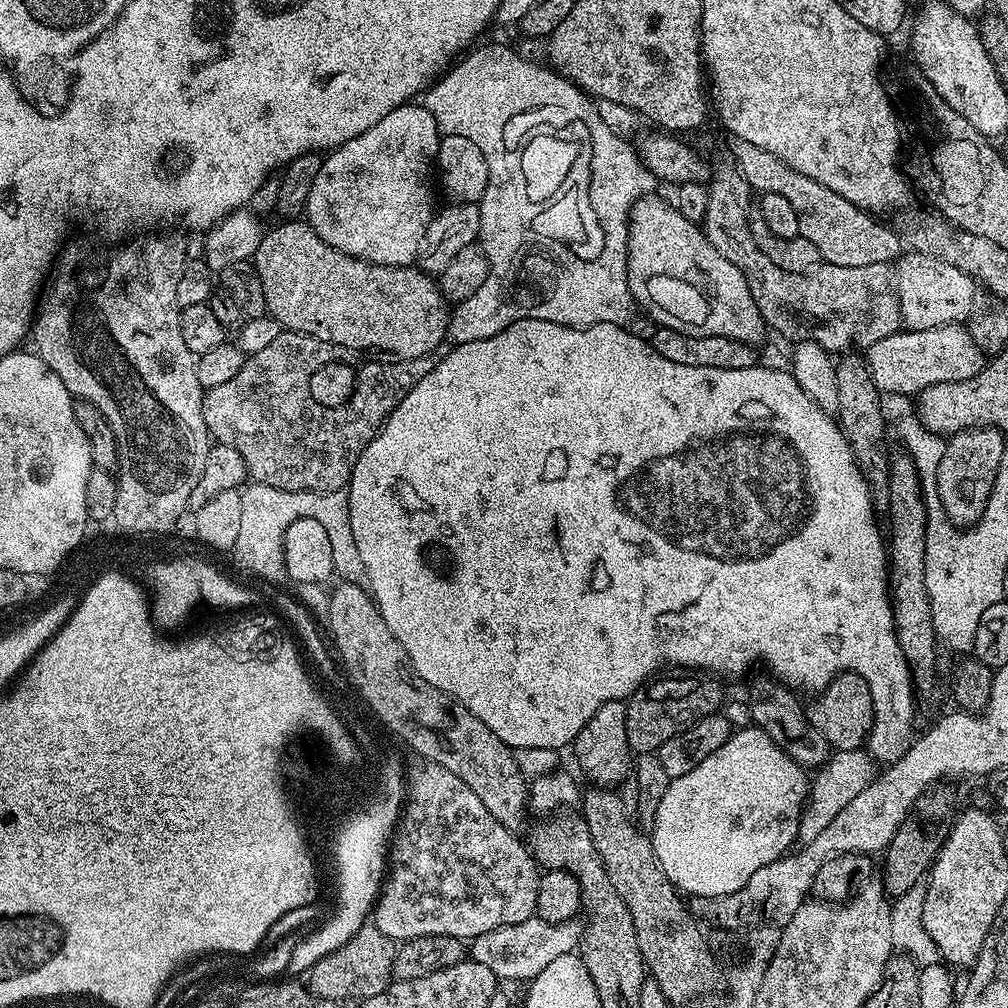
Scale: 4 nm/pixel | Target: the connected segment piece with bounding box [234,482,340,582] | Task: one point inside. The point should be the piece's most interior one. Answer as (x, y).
(265, 509)

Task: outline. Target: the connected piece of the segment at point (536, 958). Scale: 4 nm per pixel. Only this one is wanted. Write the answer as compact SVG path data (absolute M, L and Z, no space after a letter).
M532 917L514 926L499 927L489 933L480 934L468 946L469 957L489 967L498 980L531 981L555 959L571 955L580 944L583 925L577 920L564 923L546 922L540 917Z

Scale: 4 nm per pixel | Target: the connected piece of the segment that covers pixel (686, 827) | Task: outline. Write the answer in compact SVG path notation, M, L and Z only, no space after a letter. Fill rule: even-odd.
M755 726L747 727L741 732L740 729L733 731L730 739L721 748L714 750L714 754L710 754L710 758L698 762L698 766L694 766L694 770L690 770L690 774L682 774L676 780L669 780L666 794L662 794L662 802L658 802L658 814L650 829L652 849L668 880L671 876L674 878L688 876L689 872L686 872L686 868L700 868L700 880L696 880L696 872L692 872L692 889L687 893L692 898L729 896L742 890L742 886L746 886L746 882L750 882L750 874L754 874L754 870L762 870L762 866L785 855L797 843L798 822L800 821L800 811L804 808L806 793L810 787L809 777L806 775L805 769L794 763L762 729Z

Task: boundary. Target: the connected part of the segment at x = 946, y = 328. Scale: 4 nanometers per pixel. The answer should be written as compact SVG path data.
M963 323L943 324L930 330L901 330L874 342L866 350L866 361L870 378L880 394L893 392L896 396L915 397L930 386L942 382L962 382L974 378L984 368L985 353L981 352L972 341L971 331Z

